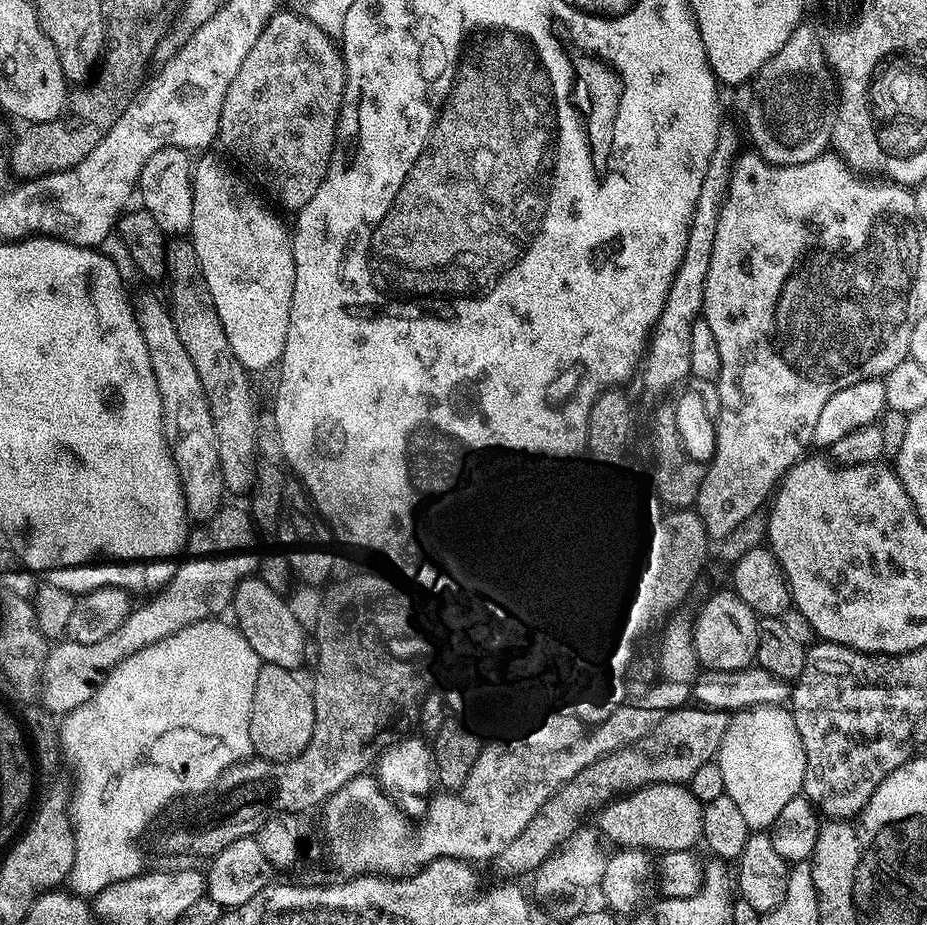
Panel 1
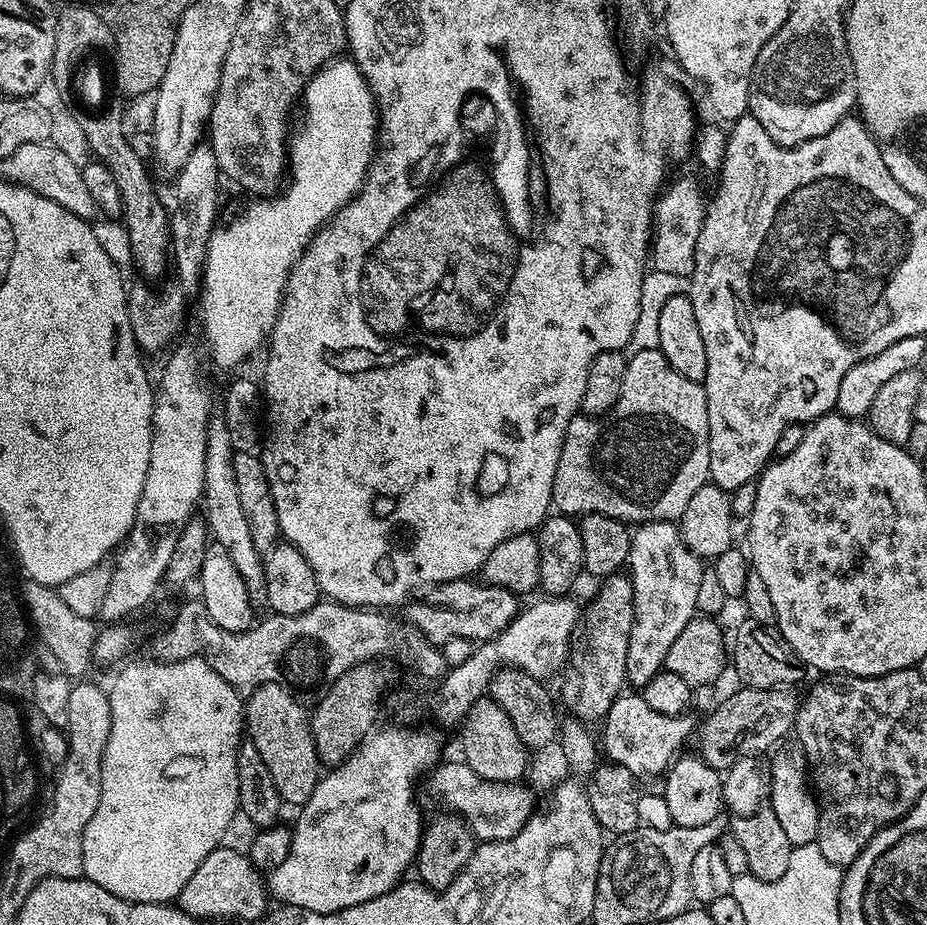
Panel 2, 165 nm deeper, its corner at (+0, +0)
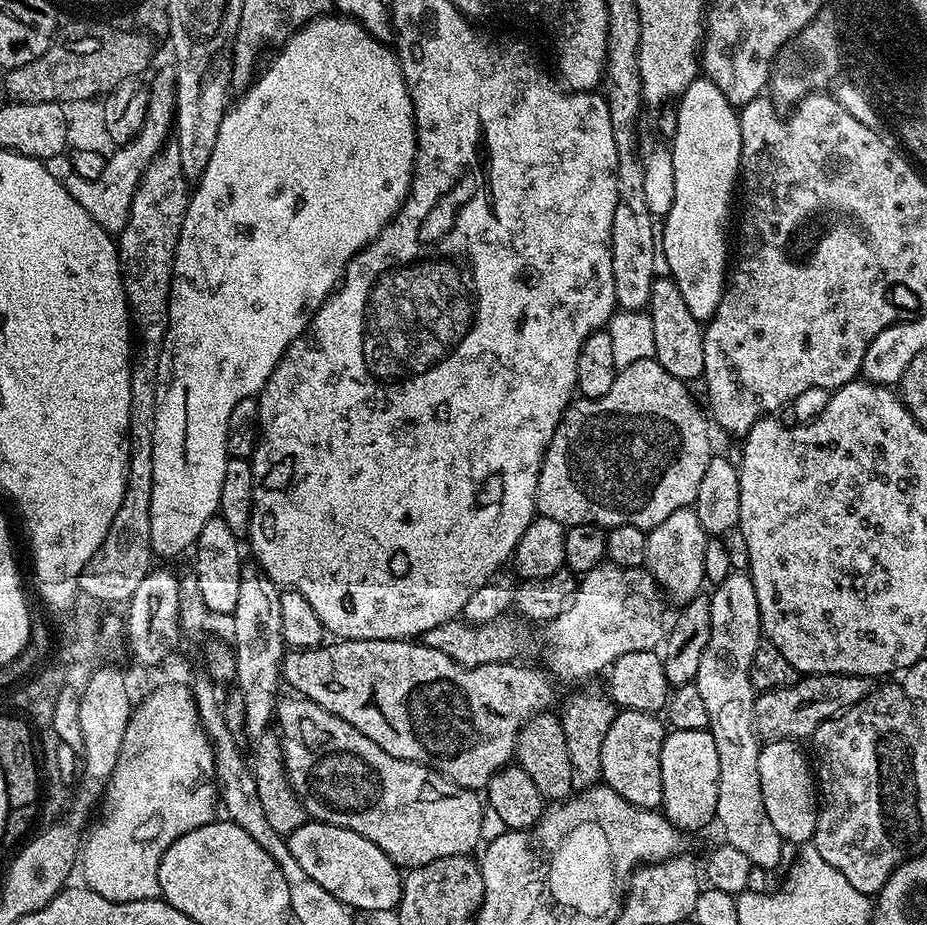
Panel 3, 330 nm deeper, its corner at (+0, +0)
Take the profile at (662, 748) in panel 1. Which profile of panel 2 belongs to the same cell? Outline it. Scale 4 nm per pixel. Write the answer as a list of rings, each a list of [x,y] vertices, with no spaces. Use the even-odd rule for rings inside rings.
[[[737,687],[737,692],[732,692],[704,721],[699,721],[698,731],[695,733],[695,751],[711,768],[724,774],[740,759],[742,754],[764,754],[775,749],[781,743],[784,735],[791,733],[796,726],[796,711],[800,708],[800,700],[795,696],[791,687],[786,688],[746,688]]]

